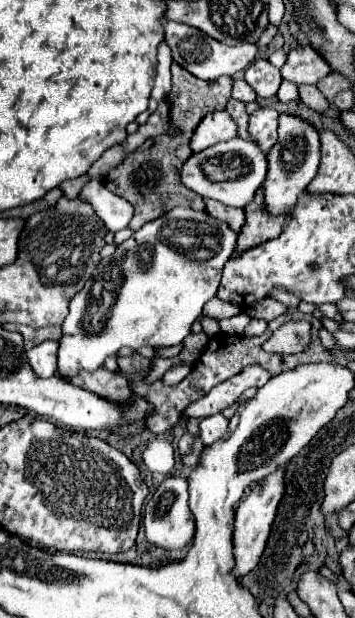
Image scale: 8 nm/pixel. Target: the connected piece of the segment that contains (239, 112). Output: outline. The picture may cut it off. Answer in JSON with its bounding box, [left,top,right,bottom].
[227,98,251,140]

